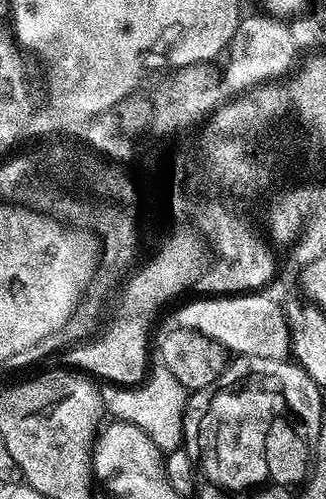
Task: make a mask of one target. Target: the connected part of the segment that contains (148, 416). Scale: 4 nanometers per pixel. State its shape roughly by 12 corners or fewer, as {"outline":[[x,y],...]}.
{"outline":[[157,365],[140,385],[101,387],[106,412],[162,453],[182,446],[187,392]]}

